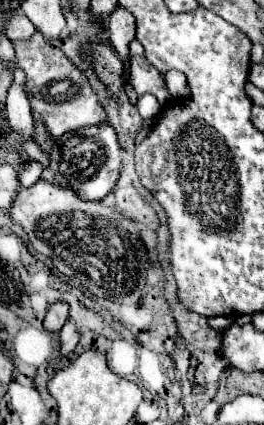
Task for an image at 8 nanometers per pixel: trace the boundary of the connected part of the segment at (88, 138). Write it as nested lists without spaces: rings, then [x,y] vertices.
[[[103,122],[63,134],[51,148],[49,170],[55,174],[55,184],[75,188],[75,192],[79,192],[79,196],[83,198],[103,200],[113,190],[121,170],[121,146],[113,126]]]

